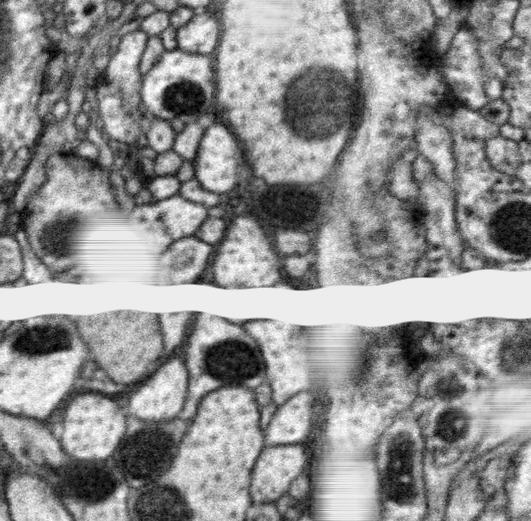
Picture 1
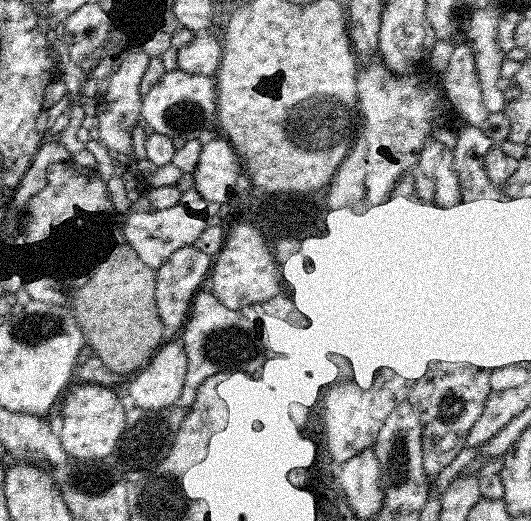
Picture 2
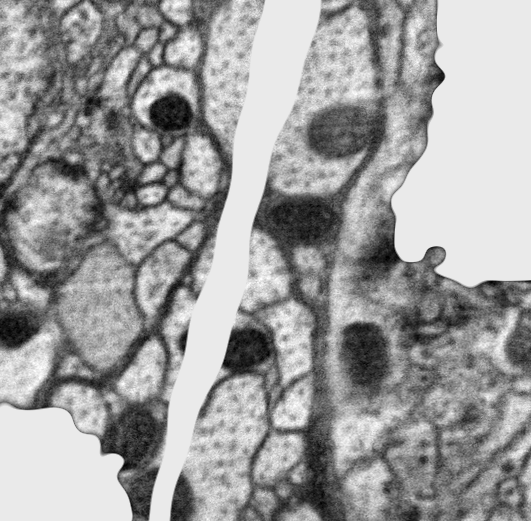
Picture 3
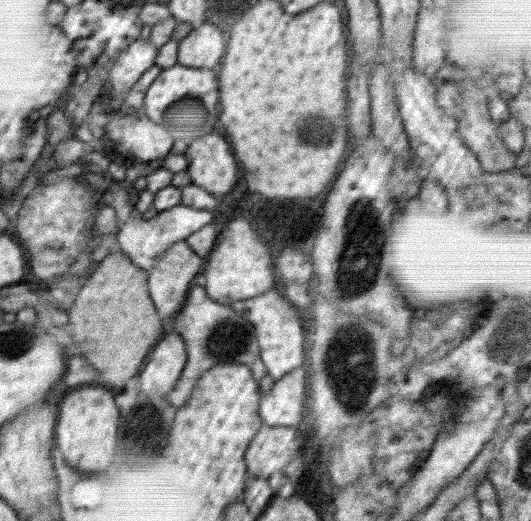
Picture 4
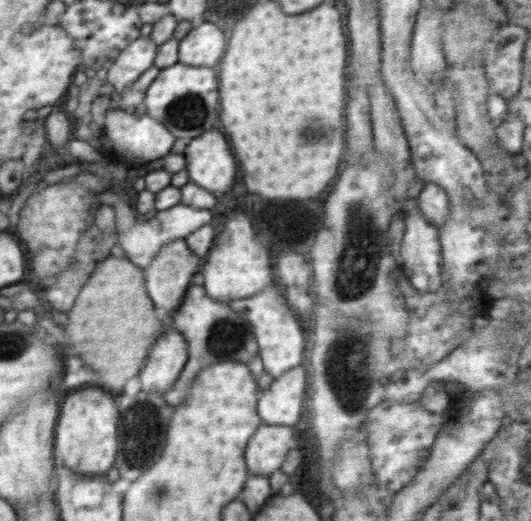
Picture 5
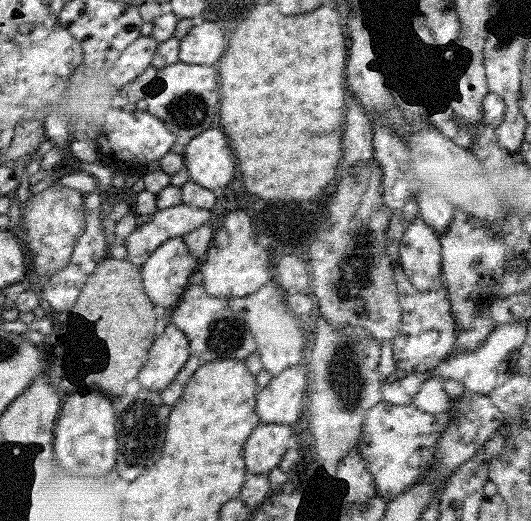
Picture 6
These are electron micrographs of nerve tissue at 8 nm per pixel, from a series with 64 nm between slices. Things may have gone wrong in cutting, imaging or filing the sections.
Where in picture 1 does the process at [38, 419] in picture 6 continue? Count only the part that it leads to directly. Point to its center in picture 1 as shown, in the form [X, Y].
[41, 519]

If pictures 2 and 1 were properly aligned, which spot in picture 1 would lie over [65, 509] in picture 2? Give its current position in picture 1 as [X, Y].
[65, 512]

